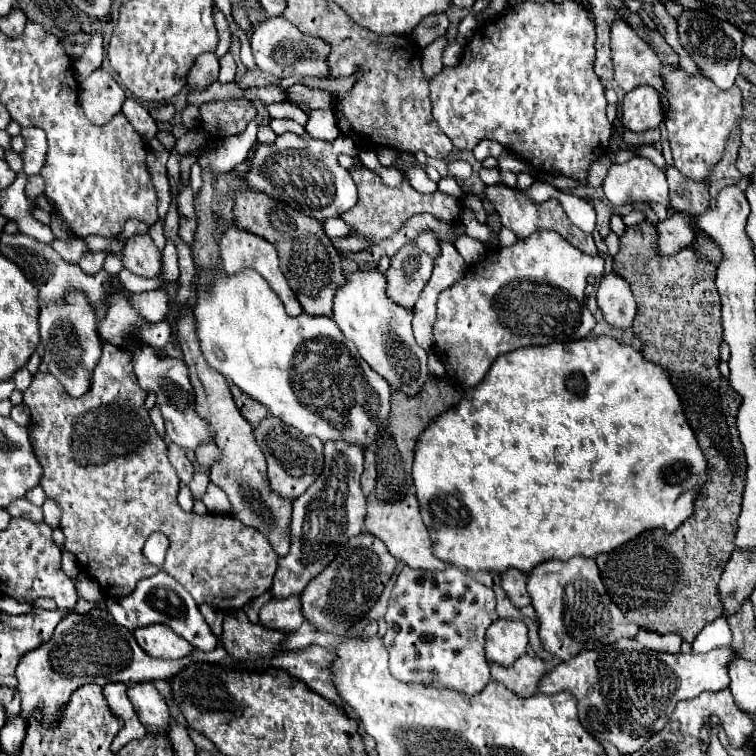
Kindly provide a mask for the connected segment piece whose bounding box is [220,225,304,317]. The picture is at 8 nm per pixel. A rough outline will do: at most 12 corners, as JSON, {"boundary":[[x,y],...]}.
{"boundary":[[228,227],[220,241],[226,273],[258,271],[290,317],[304,311],[278,269],[274,245]]}

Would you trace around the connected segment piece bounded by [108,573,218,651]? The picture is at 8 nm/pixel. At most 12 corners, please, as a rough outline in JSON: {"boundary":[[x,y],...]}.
{"boundary":[[168,573],[142,579],[108,611],[130,631],[168,625],[200,651],[218,637]]}

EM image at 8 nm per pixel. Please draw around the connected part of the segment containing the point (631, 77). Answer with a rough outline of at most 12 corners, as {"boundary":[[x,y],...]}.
{"boundary":[[624,21],[614,79],[652,85],[674,167],[704,181],[742,117],[734,85],[662,66]]}

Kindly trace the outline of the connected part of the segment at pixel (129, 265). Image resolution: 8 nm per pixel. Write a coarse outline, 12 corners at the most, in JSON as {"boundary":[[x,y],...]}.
{"boundary":[[149,234],[122,251],[124,267],[142,277],[160,273],[162,251]]}

